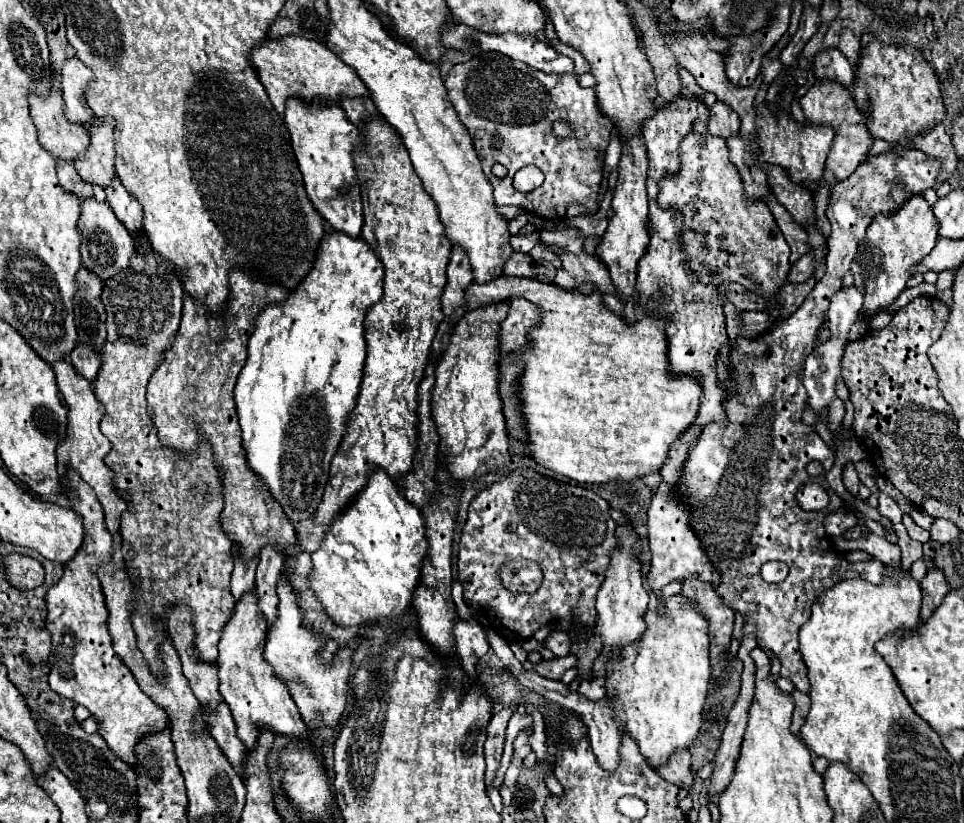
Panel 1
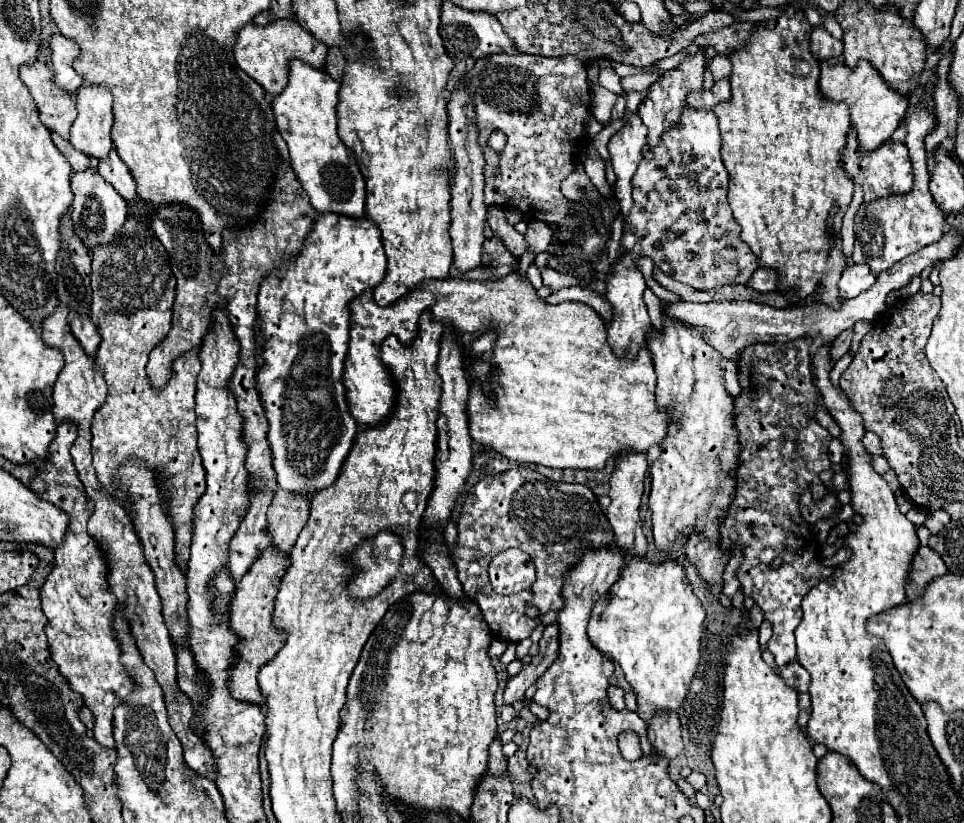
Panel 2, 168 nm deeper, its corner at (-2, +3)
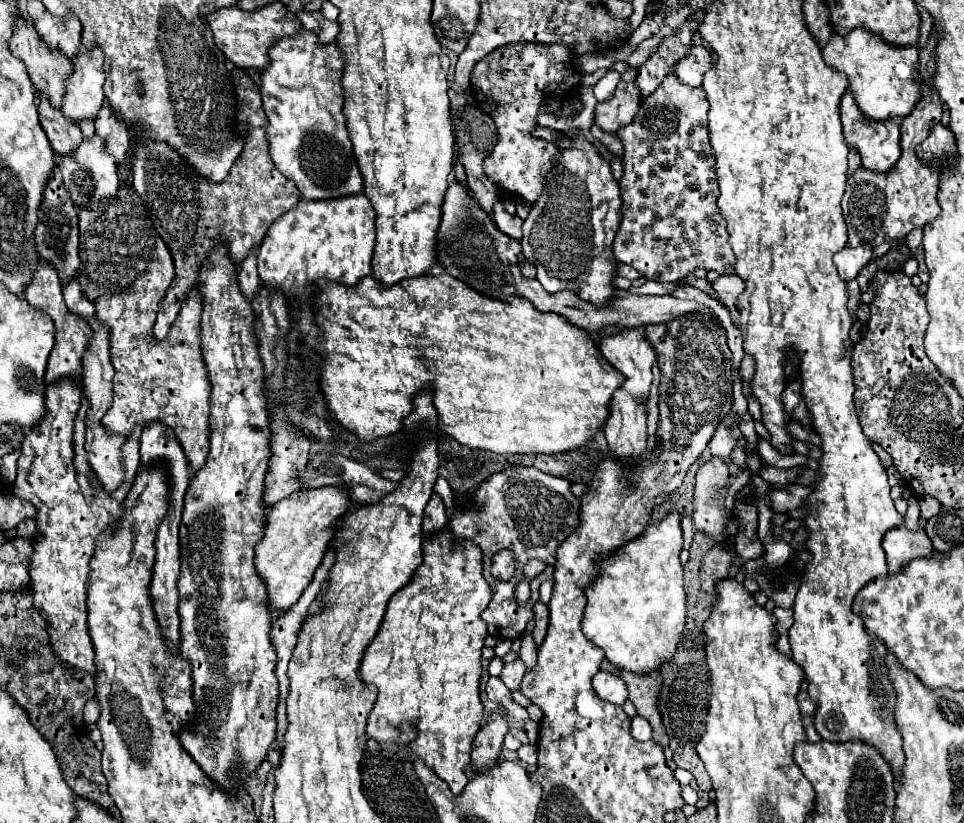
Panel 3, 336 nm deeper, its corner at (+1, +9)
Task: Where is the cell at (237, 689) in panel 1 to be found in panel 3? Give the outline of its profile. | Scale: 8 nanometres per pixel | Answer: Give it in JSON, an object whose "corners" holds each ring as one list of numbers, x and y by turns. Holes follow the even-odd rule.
{"corners":[[339,487,295,491,271,507,265,537,255,547,255,567,269,589,269,607,273,611,287,611,297,603,331,543,335,525,349,507,349,493]]}

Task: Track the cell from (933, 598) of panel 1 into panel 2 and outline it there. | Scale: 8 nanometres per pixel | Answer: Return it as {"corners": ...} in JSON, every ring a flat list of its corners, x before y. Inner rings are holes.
{"corners":[[920,547,918,555,914,557,914,571,912,571,912,579,908,583,908,599,910,601,920,599,920,595,928,587,928,583,946,573,948,573,948,569,946,569,942,557,936,551,932,551,930,547]]}

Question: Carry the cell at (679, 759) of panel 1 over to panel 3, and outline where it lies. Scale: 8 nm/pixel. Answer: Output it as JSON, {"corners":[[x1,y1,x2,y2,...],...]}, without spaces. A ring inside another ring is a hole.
{"corners":[[607,659,601,663,601,669,623,677,623,681,627,683,629,689,629,699,633,701,637,715,641,715,643,719,647,719,653,727,653,741,659,743,661,747,669,745,669,737,665,733,661,715,657,711,657,695,659,695,659,673,631,673,627,669,617,669,615,665,611,665]]}

